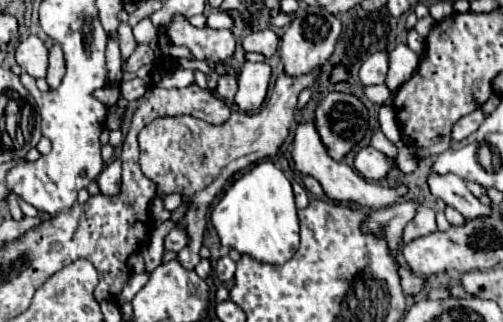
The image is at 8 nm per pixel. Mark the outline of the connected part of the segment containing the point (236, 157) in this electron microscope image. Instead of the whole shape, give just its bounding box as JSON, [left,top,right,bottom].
[140,70,318,268]

